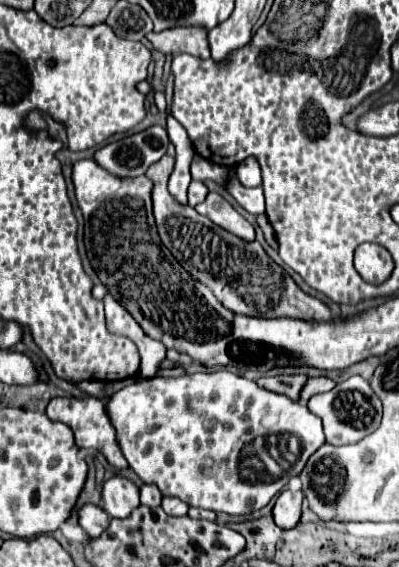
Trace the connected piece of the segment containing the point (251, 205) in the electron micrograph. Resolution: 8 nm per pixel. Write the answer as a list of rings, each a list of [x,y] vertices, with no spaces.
[[[231,169],[231,183],[227,187],[227,191],[233,195],[233,199],[249,213],[253,215],[259,215],[259,213],[265,213],[265,197],[263,197],[263,187],[255,187],[255,189],[247,189],[247,187],[241,187],[235,179],[235,173]]]

